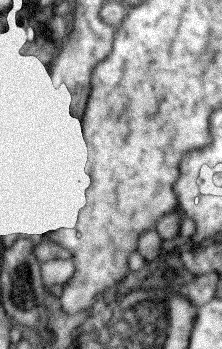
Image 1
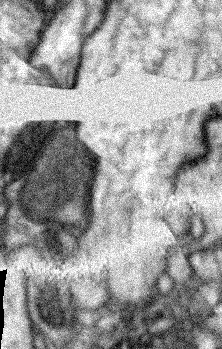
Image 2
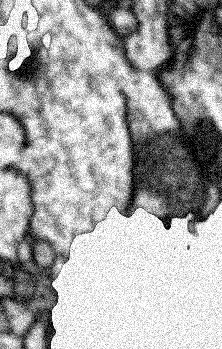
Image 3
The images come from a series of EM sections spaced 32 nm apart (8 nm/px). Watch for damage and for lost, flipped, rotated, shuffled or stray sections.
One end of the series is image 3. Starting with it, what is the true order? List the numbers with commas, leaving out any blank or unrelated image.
3, 1, 2

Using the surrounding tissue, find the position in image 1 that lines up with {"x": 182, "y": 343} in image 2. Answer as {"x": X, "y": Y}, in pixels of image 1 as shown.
{"x": 154, "y": 315}

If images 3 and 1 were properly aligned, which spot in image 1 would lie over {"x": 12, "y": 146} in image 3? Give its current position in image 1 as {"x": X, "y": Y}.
{"x": 218, "y": 143}

